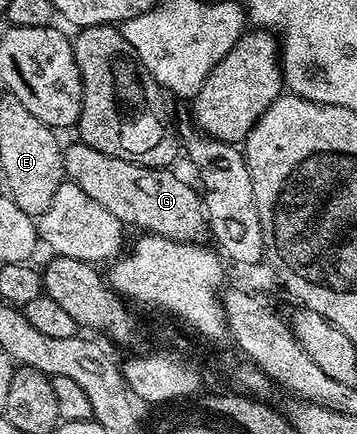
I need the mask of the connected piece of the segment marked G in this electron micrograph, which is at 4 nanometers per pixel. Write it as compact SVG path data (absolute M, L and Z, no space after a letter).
M79 141L71 142L63 150L65 159L66 177L74 181L86 195L91 196L100 206L111 211L112 215L123 226L136 227L144 233L154 233L173 241L201 242L208 233L208 214L201 194L194 191L182 178L178 177L172 169L158 169L144 167L134 161L122 160L116 156L105 155Z

